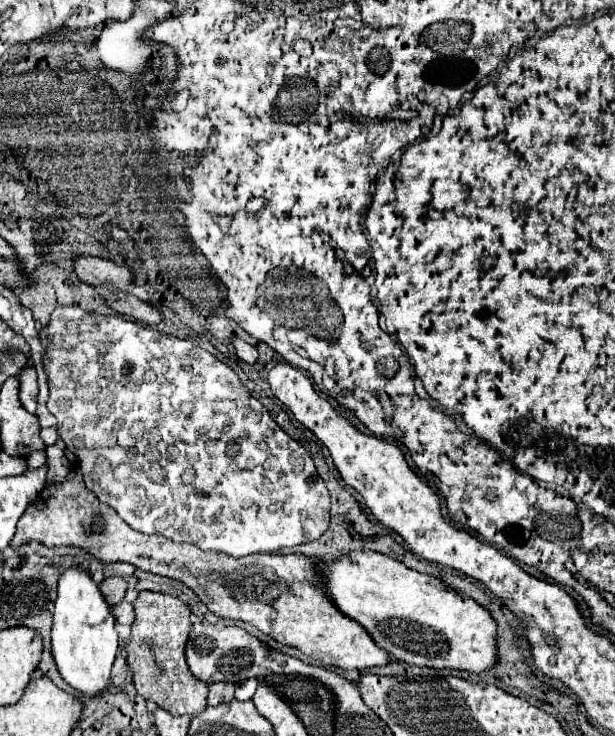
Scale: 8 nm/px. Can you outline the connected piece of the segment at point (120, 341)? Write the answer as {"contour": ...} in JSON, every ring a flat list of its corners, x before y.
{"contour":[[77,306,57,308,47,324,47,334,49,344,47,354,43,356,43,366,49,376,47,408,57,418,57,432,65,440,67,450,75,454,87,488,93,490,103,504,109,504,133,530,139,530,143,534,161,534,173,542,187,542,195,544,201,550,225,552,233,558,241,558,255,552,273,554,283,548,313,542,329,528,331,498,325,482,315,470,309,452,275,424,269,412,259,404,259,400,249,394,239,376,225,362,217,360,213,354,199,348,191,340,181,340,171,334,157,332,149,326,139,326,139,322,127,320,123,316,91,314]]}

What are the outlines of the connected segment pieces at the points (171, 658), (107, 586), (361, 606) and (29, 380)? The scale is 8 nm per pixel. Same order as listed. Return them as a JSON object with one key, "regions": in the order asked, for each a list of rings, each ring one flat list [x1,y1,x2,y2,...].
{"regions":[[[143,590,139,592,135,606,135,622,131,628,131,638,125,646,127,664,133,670,133,682,137,692,145,700,153,700,159,708,175,716,197,716,207,706,209,686,197,680,185,662,185,642,191,632,189,606,171,594]],[[111,576,111,578,105,578,103,582,101,582,101,592,105,594,105,598,107,598,107,602,111,604,111,606,115,606,115,604,119,604,123,598,125,598,125,592,127,592,127,582,123,580,123,578,117,578,117,576]],[[351,552,345,558,323,564,323,578,327,582,327,592,333,598,335,606,343,614,351,616,361,626,365,626,371,638,401,662,435,670,465,670,481,674,491,670,499,660,497,624,487,612,487,608,483,608,471,598,463,598,435,576,415,572,403,562,379,552]],[[23,368,21,374,19,374,19,380,21,380,21,386,19,386,19,398,21,398,21,404,27,412,35,414,37,410,37,394,39,394,39,388,37,388,37,372,33,368]]]}

